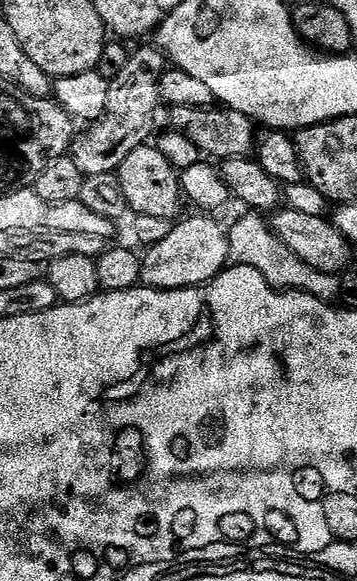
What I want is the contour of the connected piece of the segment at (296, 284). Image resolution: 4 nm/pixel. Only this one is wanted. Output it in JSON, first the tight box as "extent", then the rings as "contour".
{"extent":[227,211,339,302],"contour":[[[248,211],[245,214],[245,217],[240,217],[233,223],[232,229],[230,225],[227,230],[228,255],[232,265],[254,267],[254,271],[258,271],[258,275],[262,275],[262,279],[266,279],[266,283],[273,289],[309,293],[317,297],[319,301],[327,302],[331,302],[339,294],[339,276],[323,273],[302,263],[302,259],[298,259],[294,251],[290,251],[277,237],[272,236],[265,222],[264,225],[260,222],[259,212]]]}

